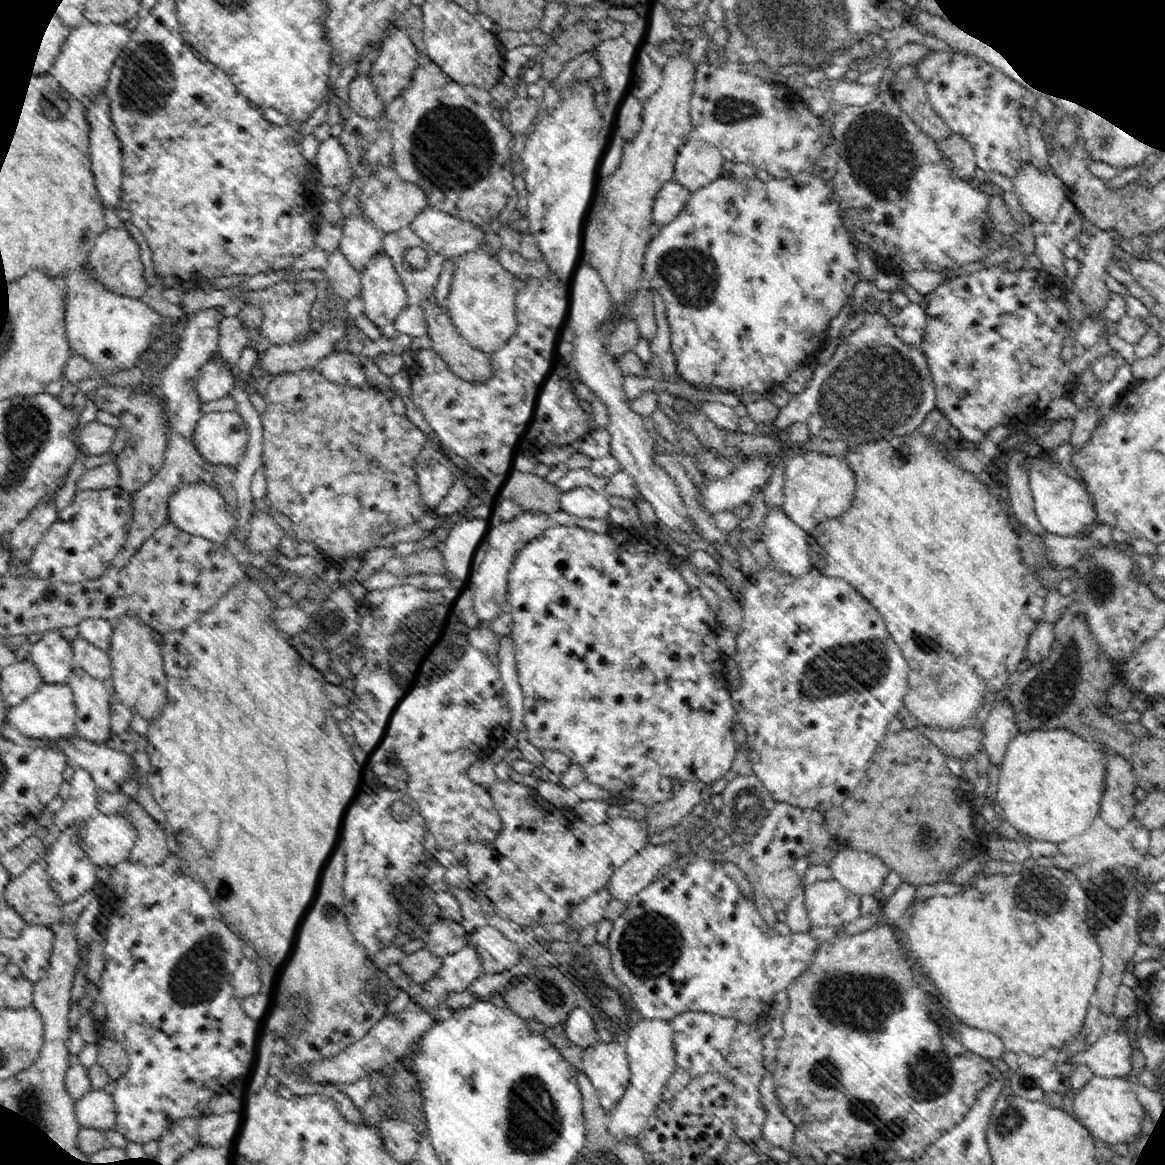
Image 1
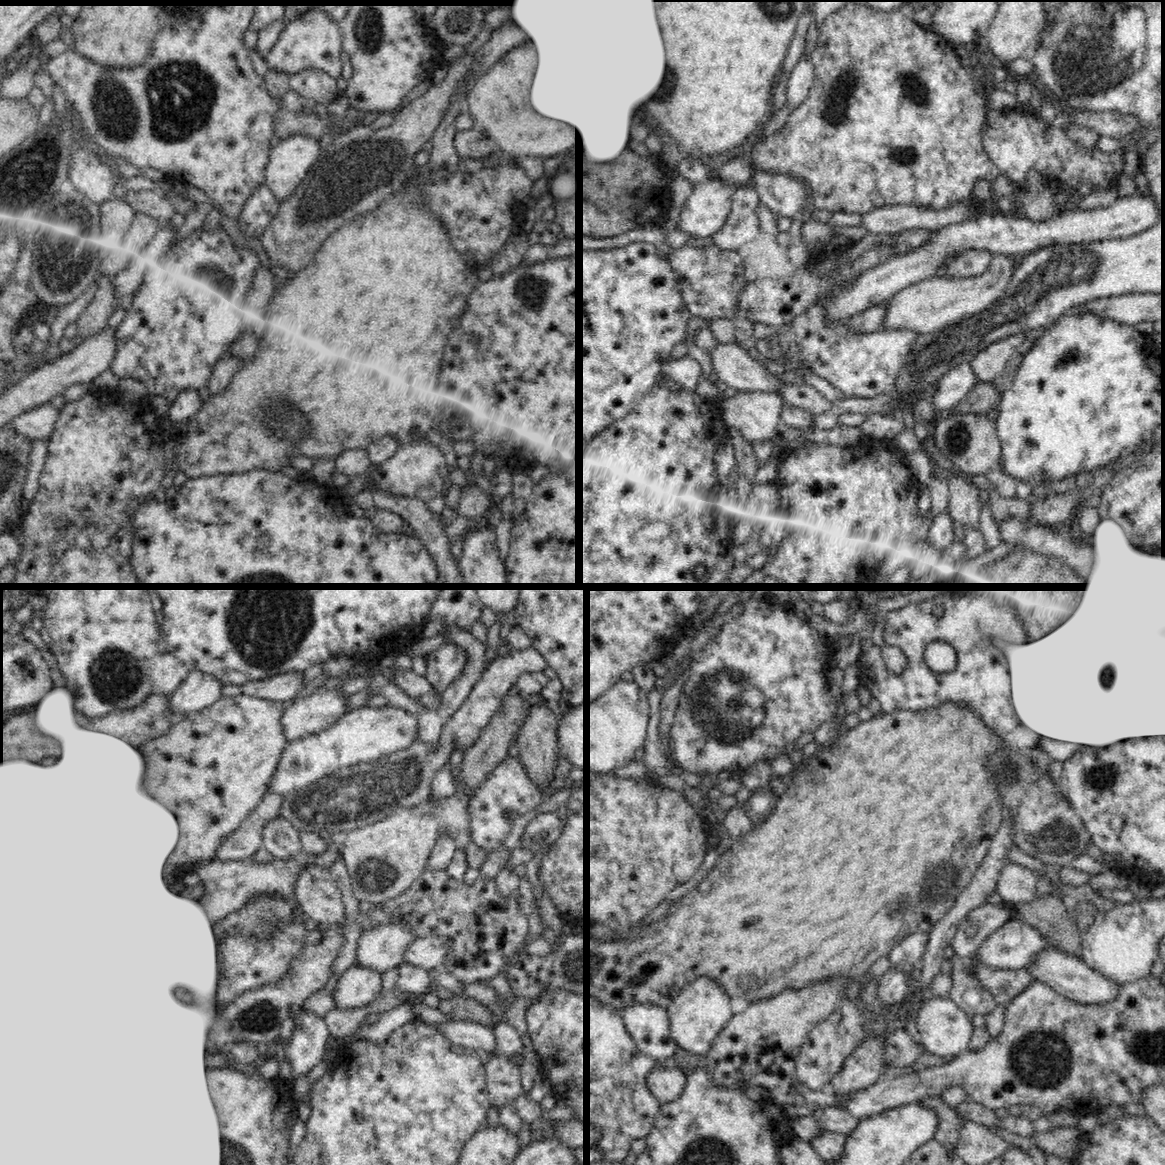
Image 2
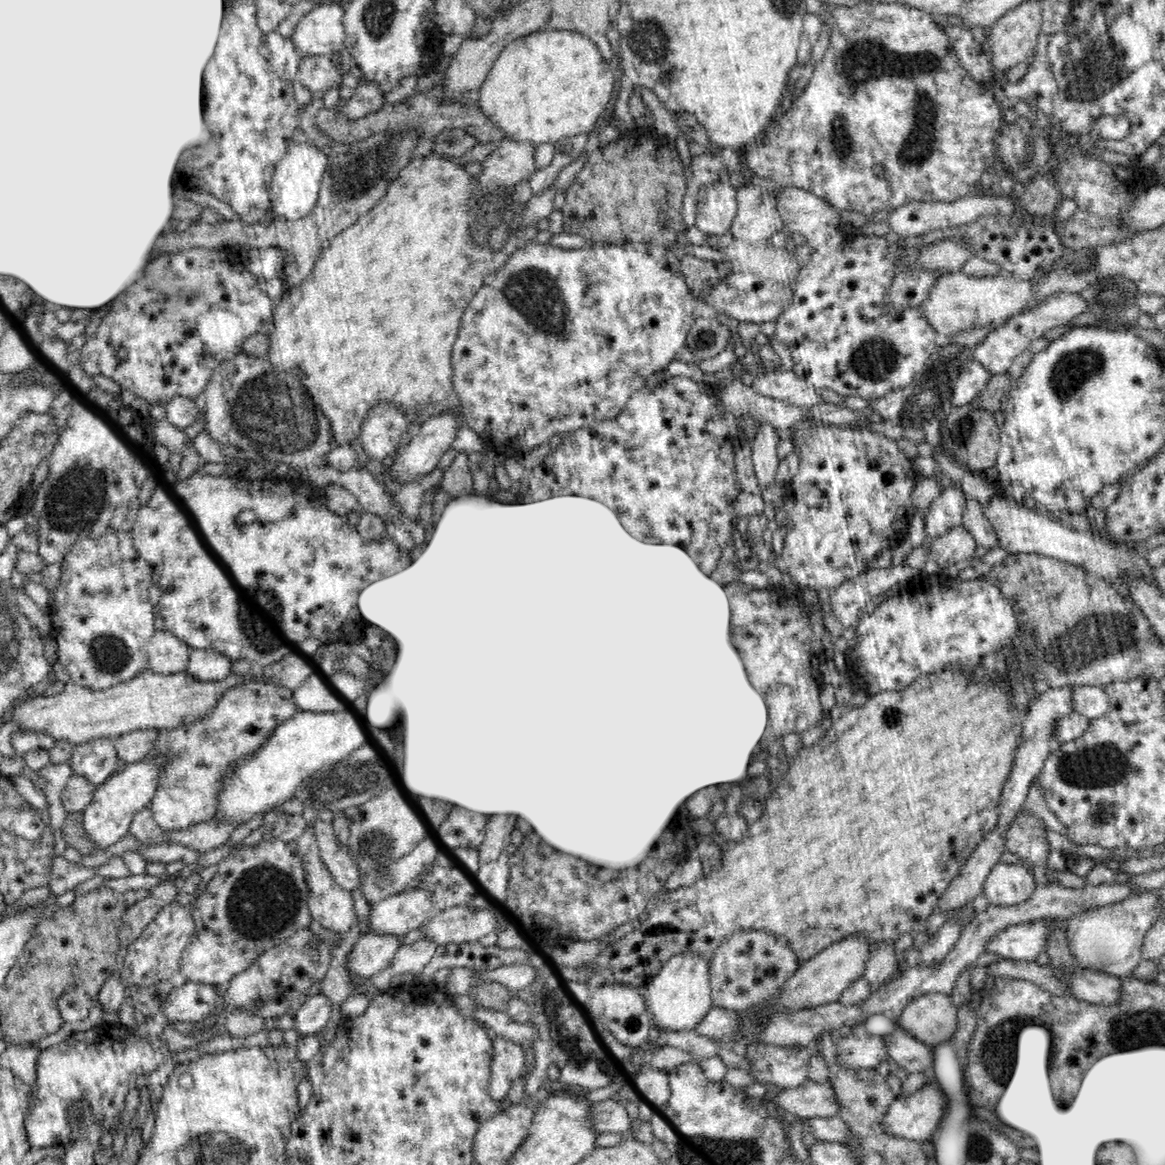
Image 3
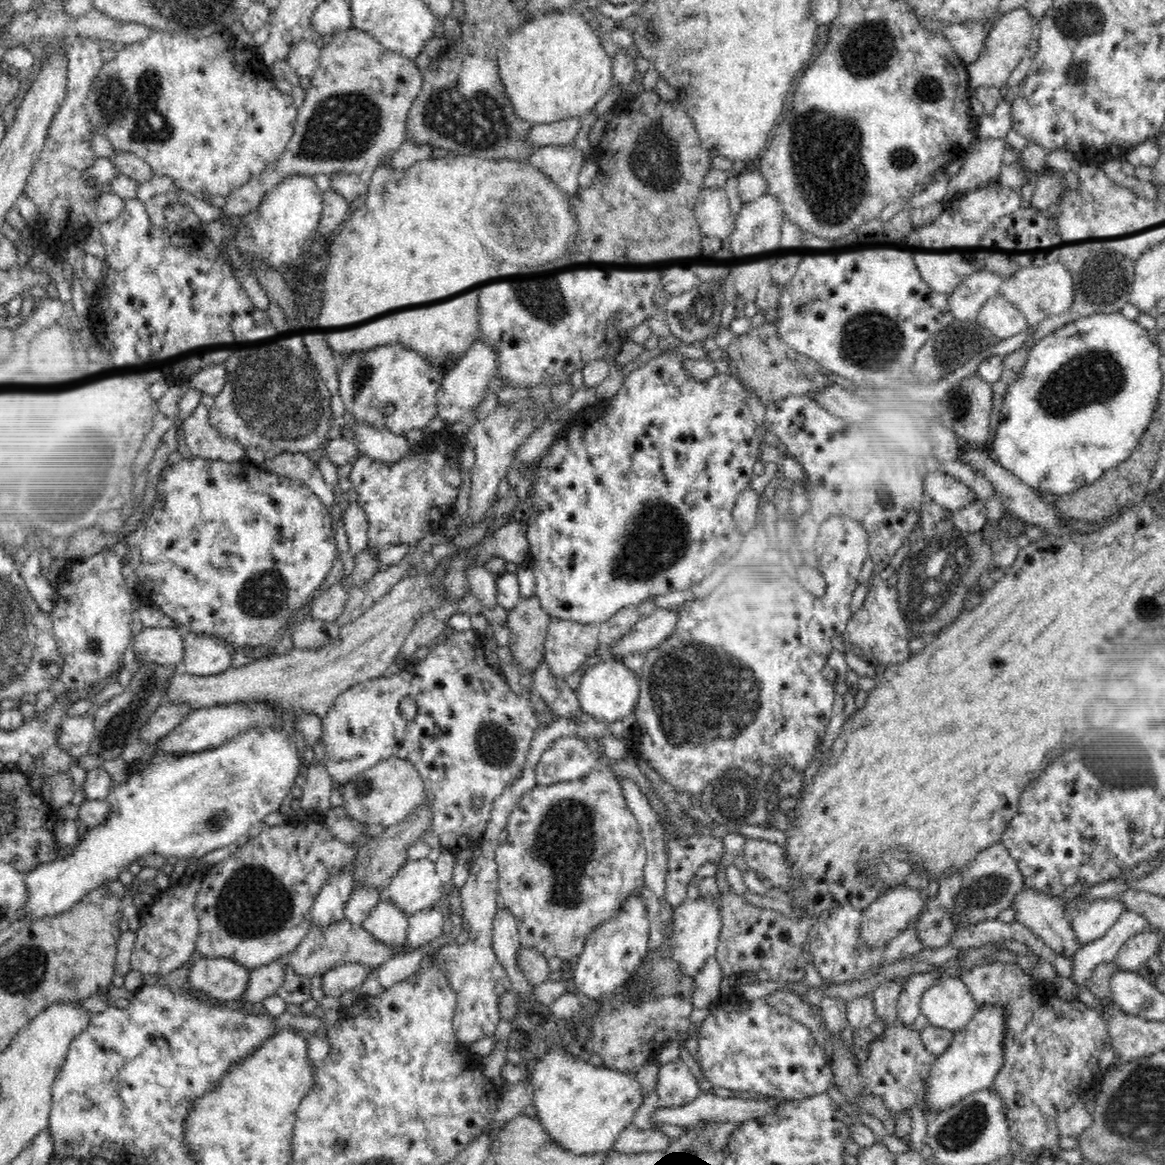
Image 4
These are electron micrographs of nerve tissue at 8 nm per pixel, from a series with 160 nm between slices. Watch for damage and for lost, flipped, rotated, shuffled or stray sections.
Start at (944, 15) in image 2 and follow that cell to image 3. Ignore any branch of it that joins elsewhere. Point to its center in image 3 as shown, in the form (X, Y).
(984, 11)

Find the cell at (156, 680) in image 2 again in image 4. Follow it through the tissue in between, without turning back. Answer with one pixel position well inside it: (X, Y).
(152, 646)

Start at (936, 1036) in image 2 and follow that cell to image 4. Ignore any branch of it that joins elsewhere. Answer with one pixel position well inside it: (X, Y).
(949, 1005)

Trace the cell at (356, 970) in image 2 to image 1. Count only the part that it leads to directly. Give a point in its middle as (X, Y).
(360, 241)

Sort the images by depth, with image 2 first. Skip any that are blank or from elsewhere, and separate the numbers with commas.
2, 3, 1, 4

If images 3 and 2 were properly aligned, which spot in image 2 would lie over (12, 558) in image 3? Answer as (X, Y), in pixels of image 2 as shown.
(1, 572)

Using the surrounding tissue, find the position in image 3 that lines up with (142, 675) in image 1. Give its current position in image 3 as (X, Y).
(859, 945)

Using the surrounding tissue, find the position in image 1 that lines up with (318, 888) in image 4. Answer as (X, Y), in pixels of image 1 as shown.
(437, 212)

